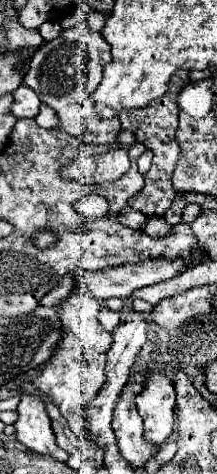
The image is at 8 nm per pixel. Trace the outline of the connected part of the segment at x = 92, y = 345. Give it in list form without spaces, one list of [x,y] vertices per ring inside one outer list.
[[[74,287],[70,295],[58,303],[58,317],[62,321],[64,337],[54,347],[52,357],[46,361],[40,375],[32,379],[34,389],[46,395],[52,403],[56,403],[62,417],[66,417],[70,429],[86,439],[92,439],[92,435],[90,435],[90,427],[86,427],[86,415],[80,413],[86,411],[88,403],[94,399],[94,395],[98,395],[98,391],[106,383],[106,375],[104,375],[106,351],[110,351],[114,343],[112,335],[98,323],[100,307],[102,301],[94,299],[92,295],[82,295],[78,287]]]

